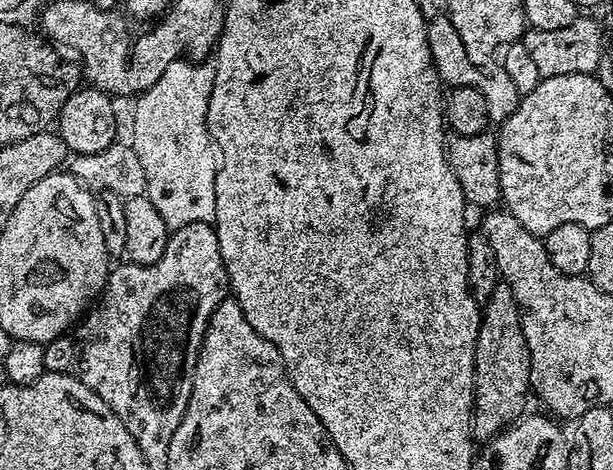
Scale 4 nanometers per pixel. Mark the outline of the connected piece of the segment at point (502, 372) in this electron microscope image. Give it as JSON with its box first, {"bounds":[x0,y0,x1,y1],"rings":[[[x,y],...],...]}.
{"bounds":[472,282,530,442],"rings":[[[503,282],[494,286],[490,298],[483,303],[480,318],[480,329],[476,339],[476,365],[474,366],[476,385],[472,388],[472,439],[476,442],[487,442],[510,424],[525,415],[524,403],[530,400],[530,354],[526,346],[526,338],[522,334],[520,307],[510,290]]]}

